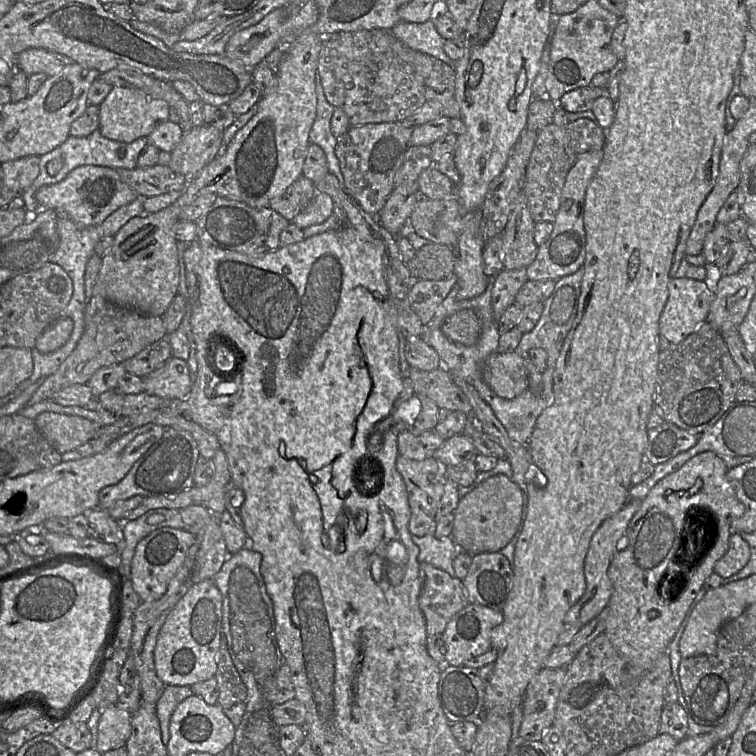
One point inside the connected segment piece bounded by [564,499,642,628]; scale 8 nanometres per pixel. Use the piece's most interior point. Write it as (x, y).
(606, 541)

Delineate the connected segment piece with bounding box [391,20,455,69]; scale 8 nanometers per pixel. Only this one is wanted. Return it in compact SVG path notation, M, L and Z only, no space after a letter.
M432 20L424 23L400 22L391 32L409 48L433 56L455 69L455 62L445 52L445 39L438 33Z

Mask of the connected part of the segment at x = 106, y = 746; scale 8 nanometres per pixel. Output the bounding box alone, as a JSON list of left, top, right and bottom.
[96,704,132,753]

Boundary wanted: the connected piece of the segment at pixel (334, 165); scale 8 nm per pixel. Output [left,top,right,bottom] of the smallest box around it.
[309,72,345,191]

